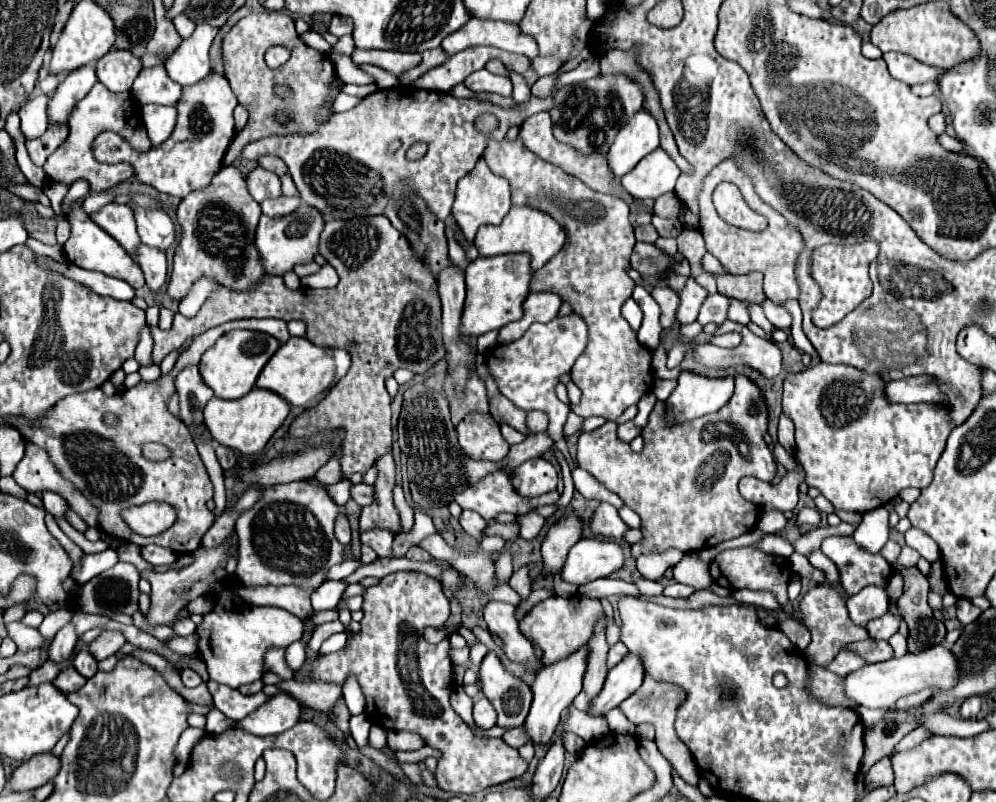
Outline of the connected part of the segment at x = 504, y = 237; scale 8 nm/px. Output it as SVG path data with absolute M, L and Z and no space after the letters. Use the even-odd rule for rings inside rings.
M512 206L512 210L504 216L500 226L482 226L478 230L478 234L476 234L476 250L478 250L480 256L528 254L530 256L530 268L538 270L552 256L556 256L560 252L560 248L564 246L564 240L566 240L564 230L548 214L542 214L540 210L534 210L534 208L528 208L528 206L524 206L524 208Z

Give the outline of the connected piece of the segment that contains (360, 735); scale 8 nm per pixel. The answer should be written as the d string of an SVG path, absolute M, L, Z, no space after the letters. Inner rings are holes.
M365 713L351 716L349 727L358 747L368 746L368 736L372 722Z

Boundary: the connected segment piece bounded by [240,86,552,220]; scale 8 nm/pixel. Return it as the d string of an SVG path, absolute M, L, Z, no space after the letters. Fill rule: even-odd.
M414 86L376 90L374 94L364 96L352 110L330 114L316 132L260 138L248 142L240 156L254 162L262 154L280 156L288 166L288 174L292 176L300 198L322 210L326 220L382 214L394 182L398 180L406 180L410 188L426 200L428 208L438 218L446 220L454 202L456 184L474 168L486 148L486 140L502 140L512 124L520 126L526 118L550 110L550 106L552 98L540 100L536 96L532 96L530 102L520 104L516 110L504 110L488 102L452 98L446 92L418 90ZM480 114L494 114L498 118L498 128L490 134L482 134L474 126ZM394 140L400 142L400 148L390 154L388 146ZM420 140L428 142L426 158L416 162L406 160L406 150Z

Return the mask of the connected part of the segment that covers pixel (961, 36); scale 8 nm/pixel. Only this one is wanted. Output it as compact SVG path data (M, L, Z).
M946 1L918 4L906 10L894 10L886 14L878 24L870 30L870 42L878 46L882 52L902 52L918 58L920 62L952 68L960 62L972 60L980 52L980 40L967 25L950 11Z

